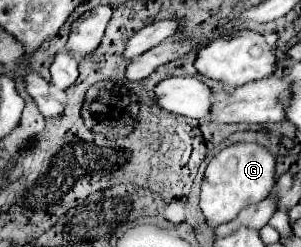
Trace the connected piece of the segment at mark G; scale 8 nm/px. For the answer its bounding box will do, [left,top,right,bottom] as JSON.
[200,143,274,227]

